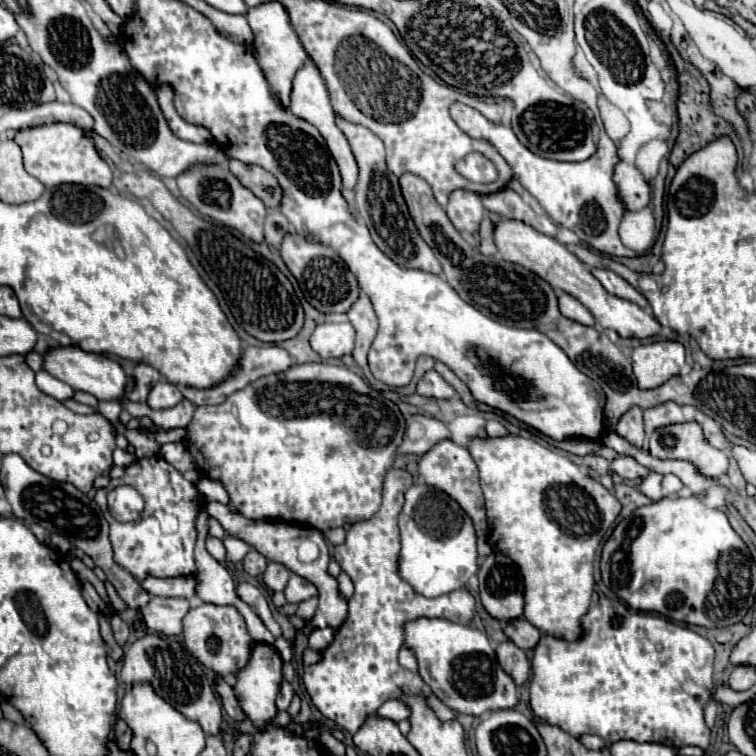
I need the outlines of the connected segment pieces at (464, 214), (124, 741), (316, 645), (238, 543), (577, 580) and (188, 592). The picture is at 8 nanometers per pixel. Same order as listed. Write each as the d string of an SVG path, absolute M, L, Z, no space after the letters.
M457 188L449 194L445 212L457 230L475 232L479 228L479 222L483 220L485 208L477 192L471 192L467 188Z
M117 720L117 724L115 724L115 734L113 734L113 740L117 742L119 750L127 750L127 748L129 748L131 732L129 732L129 726L127 726L123 720Z
M331 627L316 628L308 636L308 647L312 650L322 652L333 641L334 633L335 631Z
M225 536L223 538L223 546L227 550L227 562L241 562L243 556L251 550L249 544L245 544L243 540L233 538L233 536Z
M521 436L503 438L475 438L467 444L479 468L481 488L485 496L487 520L491 528L491 544L503 554L509 554L521 568L525 578L525 614L523 618L537 626L543 634L559 636L561 640L575 642L585 636L581 618L587 614L593 594L593 562L595 550L621 512L619 500L599 482L589 478L581 466L569 458L551 452L549 448Z
M147 576L139 584L151 596L169 596L169 598L193 598L195 596L193 576L187 576L187 578L153 578L153 576Z

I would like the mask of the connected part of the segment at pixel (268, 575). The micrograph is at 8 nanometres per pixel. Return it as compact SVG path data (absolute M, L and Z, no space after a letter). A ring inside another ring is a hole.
M269 562L265 574L263 574L263 582L267 584L267 588L271 590L283 590L287 580L289 580L291 572L283 566L283 564L277 564L277 562Z

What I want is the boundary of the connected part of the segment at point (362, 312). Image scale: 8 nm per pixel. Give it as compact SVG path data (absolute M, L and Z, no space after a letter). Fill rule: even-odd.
M359 294L357 302L351 306L351 310L347 312L347 318L349 322L353 324L355 332L357 332L357 340L355 340L355 350L353 350L353 358L357 362L357 366L363 370L365 378L369 380L369 384L375 388L375 390L393 390L385 384L381 384L379 380L373 378L371 370L369 370L369 364L367 364L367 352L369 352L369 346L373 344L375 340L375 334L377 334L377 316L373 312L373 306L369 302L369 296L365 294Z

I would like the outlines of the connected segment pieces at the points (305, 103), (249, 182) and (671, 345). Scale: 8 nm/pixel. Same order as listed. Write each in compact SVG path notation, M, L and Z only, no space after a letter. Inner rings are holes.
M307 58L307 62L297 70L295 74L295 80L293 80L293 90L291 90L291 106L289 110L301 118L301 120L307 120L309 124L313 124L321 136L325 138L327 146L329 146L329 152L331 156L335 158L339 170L341 170L341 178L343 178L343 186L345 188L353 188L357 184L357 176L359 176L359 168L357 168L357 162L355 162L355 156L351 152L351 146L345 138L345 134L341 132L341 128L337 126L335 122L335 114L333 114L333 108L329 104L329 94L327 94L327 86L317 70L317 66Z
M231 160L229 170L239 178L239 182L247 190L251 190L265 204L265 208L279 208L281 206L283 190L279 186L277 178L269 170L265 170L261 166L245 164L241 160Z
M649 342L633 350L633 372L641 390L659 388L685 366L685 348L679 342Z

